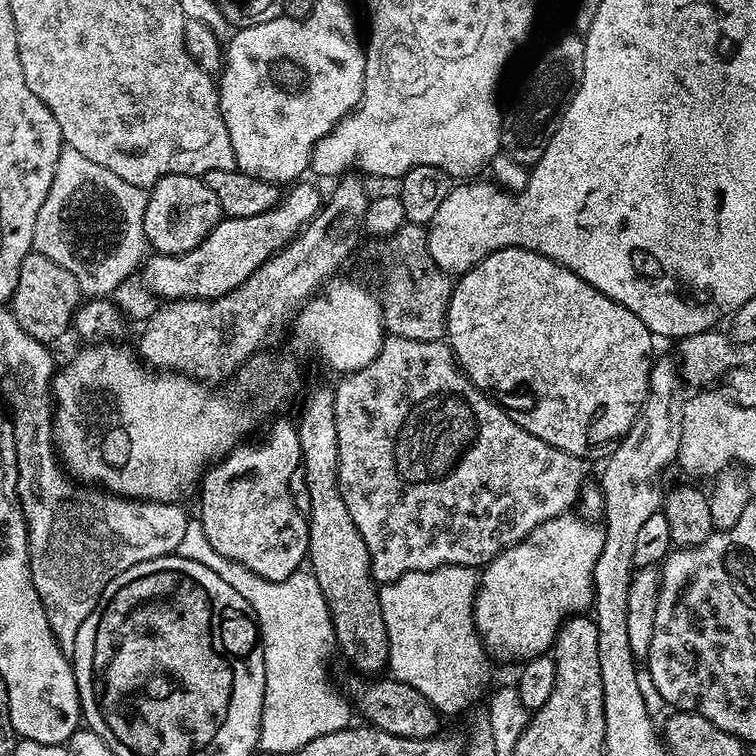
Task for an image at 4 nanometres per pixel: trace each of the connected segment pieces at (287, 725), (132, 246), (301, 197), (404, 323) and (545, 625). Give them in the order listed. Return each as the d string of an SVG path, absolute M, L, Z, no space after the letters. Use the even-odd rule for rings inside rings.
M199 518L189 519L178 556L181 560L194 561L201 568L209 568L212 575L219 576L220 583L234 586L258 625L262 645L262 684L266 689L260 706L259 751L294 754L306 746L306 742L322 738L322 734L334 734L349 727L348 700L328 677L328 655L334 652L332 615L311 571L295 572L285 580L267 580L218 554L210 544L210 538L206 538L206 530L202 530Z
M61 147L54 182L50 182L50 190L38 210L32 251L46 254L46 258L50 258L50 262L58 262L58 266L66 266L66 270L74 274L85 297L111 297L118 284L133 275L145 259L144 215L147 205L148 192L145 189L122 182L118 174L106 170L106 166L98 166L98 162L90 162L90 158L78 154L78 150Z
M297 183L293 187L297 188L289 196L287 193L276 207L266 210L262 214L254 214L250 218L221 219L216 229L194 250L183 252L177 256L167 254L149 255L142 264L142 276L148 287L157 297L163 298L165 301L213 300L230 290L234 290L242 282L246 282L246 278L250 278L250 274L258 266L265 264L275 252L286 247L315 218L316 213L320 211L322 199L320 200L319 190L312 184L304 183Z
M405 222L379 243L372 256L380 271L378 299L385 329L393 336L418 342L444 340L448 331L448 303L452 297L454 280L434 262L428 249L425 229L421 225Z
M572 515L555 516L542 522L542 526L535 528L526 539L498 553L479 573L472 616L489 657L509 656L515 662L523 662L534 656L543 656L555 645L560 626L568 617L591 609L592 575L598 554L602 554L604 528L583 515Z

